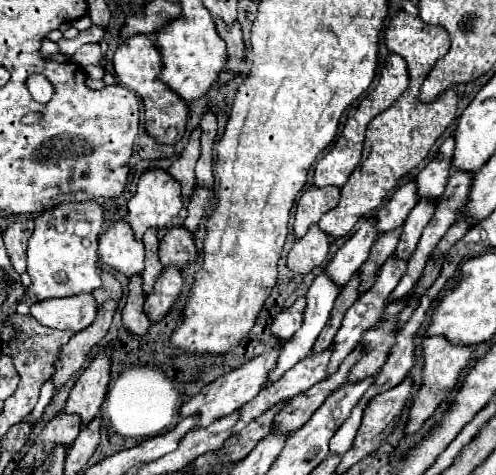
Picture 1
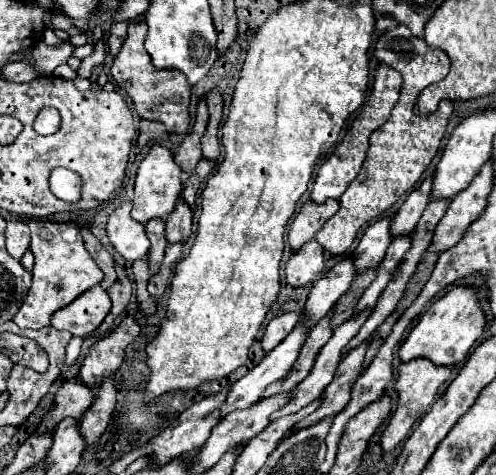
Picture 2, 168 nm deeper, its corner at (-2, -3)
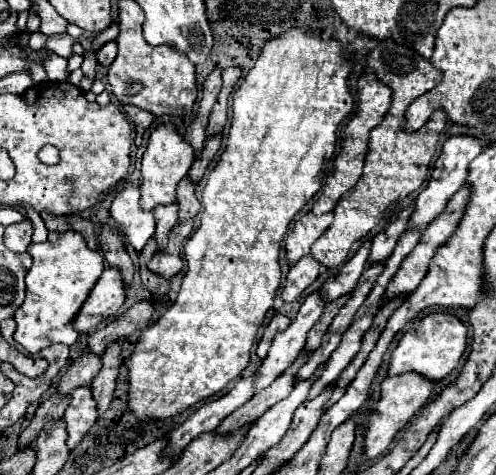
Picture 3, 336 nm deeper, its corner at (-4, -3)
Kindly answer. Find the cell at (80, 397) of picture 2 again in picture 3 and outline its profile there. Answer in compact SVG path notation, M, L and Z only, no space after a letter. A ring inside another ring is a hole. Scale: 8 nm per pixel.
M84 353L80 359L76 359L68 371L60 377L60 383L58 383L58 393L60 395L70 395L74 389L78 387L84 387L84 385L90 385L92 379L98 375L102 367L102 359L92 355L92 353Z

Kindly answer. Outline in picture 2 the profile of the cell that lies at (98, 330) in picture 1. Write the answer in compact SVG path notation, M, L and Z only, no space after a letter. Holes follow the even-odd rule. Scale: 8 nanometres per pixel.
M116 263L116 273L118 273L118 279L116 279L116 283L108 289L108 295L110 295L110 299L112 299L112 309L110 309L108 317L102 321L102 325L98 327L98 331L96 331L94 335L104 335L104 333L108 333L108 329L110 329L112 323L114 323L114 319L126 309L126 305L128 305L128 301L130 301L130 295L132 295L130 277L126 275L124 267L118 265L118 263Z

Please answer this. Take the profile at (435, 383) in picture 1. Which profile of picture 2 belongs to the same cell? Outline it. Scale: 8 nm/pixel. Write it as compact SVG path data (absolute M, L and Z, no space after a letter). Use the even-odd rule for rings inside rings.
M414 359L412 363L404 363L398 367L398 377L394 383L394 389L398 393L396 411L390 415L386 429L380 435L380 447L382 451L392 451L412 429L412 425L430 409L430 405L436 401L438 389L444 385L444 381L450 377L450 367L436 367L434 363L428 363L428 359Z

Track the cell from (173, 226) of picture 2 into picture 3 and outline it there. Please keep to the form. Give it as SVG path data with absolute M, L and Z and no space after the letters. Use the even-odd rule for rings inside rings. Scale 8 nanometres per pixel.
M182 179L182 183L178 183L178 207L180 207L180 221L188 221L192 217L196 217L196 213L200 211L200 201L194 195L196 185L190 183L190 179Z

